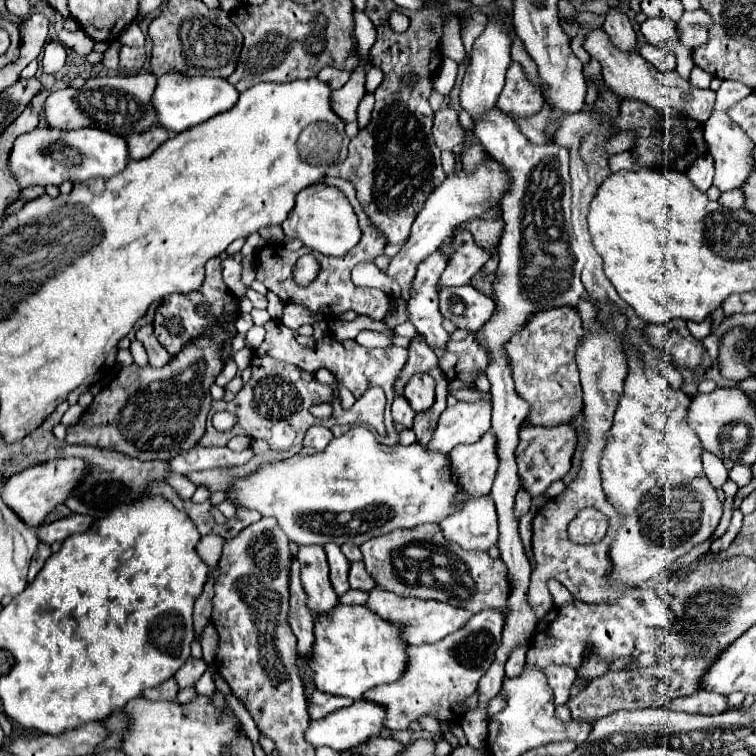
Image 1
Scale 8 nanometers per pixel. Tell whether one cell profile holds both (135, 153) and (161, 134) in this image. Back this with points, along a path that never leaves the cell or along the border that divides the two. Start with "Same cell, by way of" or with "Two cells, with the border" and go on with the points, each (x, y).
Same cell, by way of (141, 149)

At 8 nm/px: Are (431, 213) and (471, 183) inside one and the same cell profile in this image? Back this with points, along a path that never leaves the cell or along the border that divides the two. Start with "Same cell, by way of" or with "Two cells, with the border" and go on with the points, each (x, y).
Same cell, by way of (451, 192)

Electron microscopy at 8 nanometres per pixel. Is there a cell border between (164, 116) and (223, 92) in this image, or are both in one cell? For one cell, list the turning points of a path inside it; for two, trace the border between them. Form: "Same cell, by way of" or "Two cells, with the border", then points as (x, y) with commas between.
Same cell, by way of (211, 107)

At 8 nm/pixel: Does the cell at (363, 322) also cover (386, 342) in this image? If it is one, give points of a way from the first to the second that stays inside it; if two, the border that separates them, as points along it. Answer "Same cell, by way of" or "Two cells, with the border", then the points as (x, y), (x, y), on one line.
Two cells, with the border (355, 340), (359, 332), (362, 330), (373, 330), (380, 331), (381, 333), (390, 334), (393, 333)

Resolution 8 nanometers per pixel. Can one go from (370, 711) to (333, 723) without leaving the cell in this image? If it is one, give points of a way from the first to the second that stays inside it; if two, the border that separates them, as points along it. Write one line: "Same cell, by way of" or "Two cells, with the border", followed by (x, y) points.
Same cell, by way of (351, 716)

